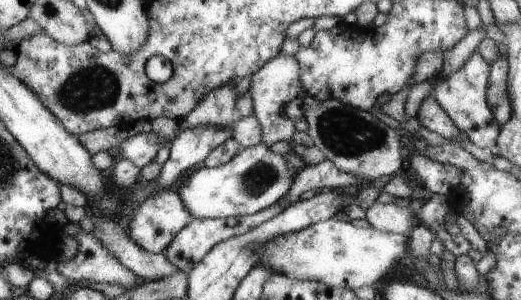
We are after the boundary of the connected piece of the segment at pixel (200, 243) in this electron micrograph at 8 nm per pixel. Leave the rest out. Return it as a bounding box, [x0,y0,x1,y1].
[163,200,287,272]

